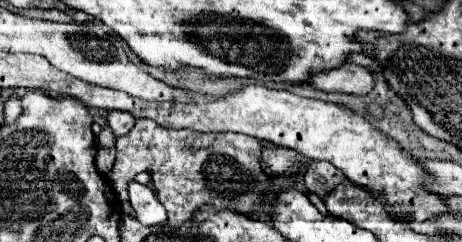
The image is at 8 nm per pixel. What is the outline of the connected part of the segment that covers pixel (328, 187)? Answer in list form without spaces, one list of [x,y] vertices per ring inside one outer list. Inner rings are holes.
[[[312,162],[304,174],[304,184],[308,192],[318,194],[320,198],[328,196],[334,190],[334,186],[342,182],[346,182],[344,174],[340,174],[340,170],[336,170],[336,166],[328,162]]]

